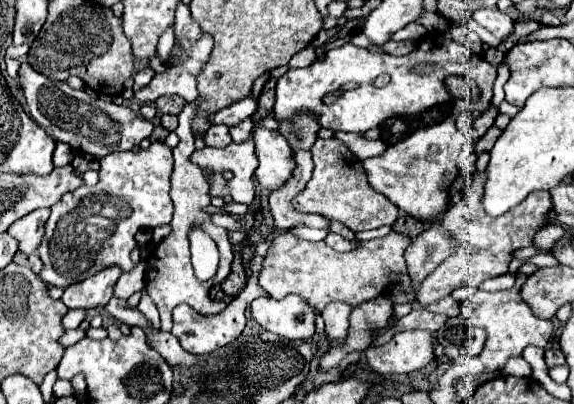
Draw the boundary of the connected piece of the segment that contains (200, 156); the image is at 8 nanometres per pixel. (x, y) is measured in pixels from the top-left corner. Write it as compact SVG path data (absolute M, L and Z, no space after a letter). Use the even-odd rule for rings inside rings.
M245 141L245 143L231 143L223 149L215 149L215 147L203 147L199 151L195 151L189 159L191 163L195 163L199 169L209 169L211 175L207 177L207 185L209 185L209 195L211 197L231 197L235 203L251 203L255 197L255 169L257 169L257 157L255 157L255 147L253 141ZM223 171L231 171L233 177L227 181L223 177Z

